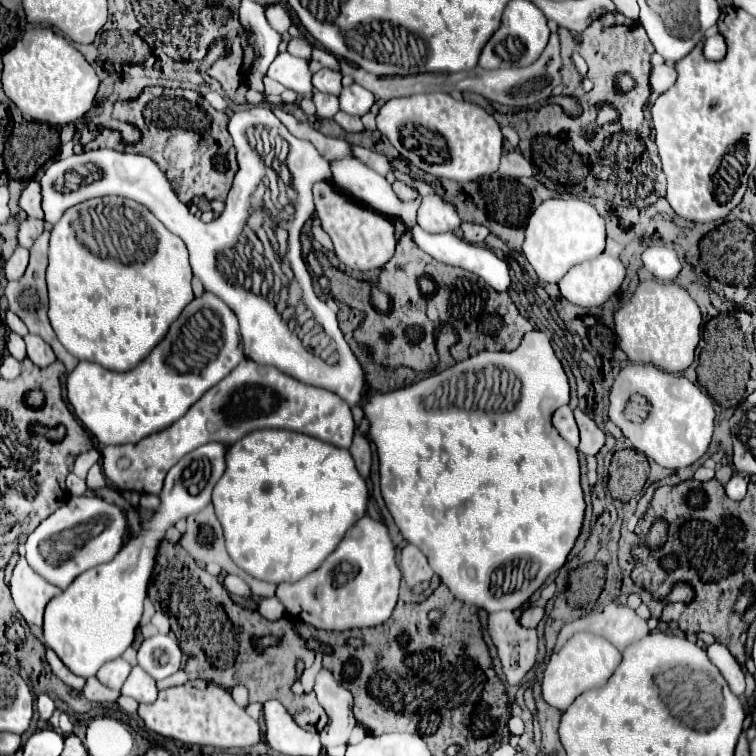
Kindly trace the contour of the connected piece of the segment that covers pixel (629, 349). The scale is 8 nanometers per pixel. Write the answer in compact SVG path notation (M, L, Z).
M644 280L638 288L640 290L636 290L632 298L614 312L614 334L618 338L618 346L630 362L654 364L666 372L682 372L694 362L694 350L700 342L702 314L698 304L674 282Z

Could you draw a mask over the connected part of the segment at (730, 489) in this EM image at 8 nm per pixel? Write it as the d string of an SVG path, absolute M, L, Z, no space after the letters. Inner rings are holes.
M734 474L730 478L730 482L726 484L726 494L732 500L742 500L746 496L746 484L748 484L748 480L742 474Z

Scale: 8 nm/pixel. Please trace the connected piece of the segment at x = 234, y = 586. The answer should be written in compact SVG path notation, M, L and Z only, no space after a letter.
M226 576L226 578L224 578L224 586L226 586L226 590L228 590L230 594L242 596L242 598L252 598L250 586L248 586L242 578L238 578L238 576Z

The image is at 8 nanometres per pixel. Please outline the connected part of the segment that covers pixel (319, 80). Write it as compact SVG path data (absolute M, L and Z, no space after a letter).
M320 68L314 76L312 76L312 84L316 90L320 92L326 92L326 94L340 94L342 90L342 74L336 72L336 70L330 70L330 68Z

